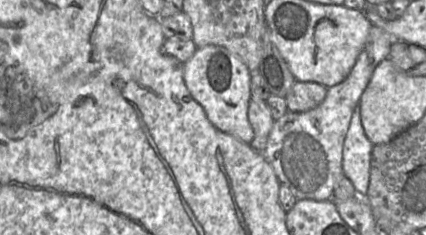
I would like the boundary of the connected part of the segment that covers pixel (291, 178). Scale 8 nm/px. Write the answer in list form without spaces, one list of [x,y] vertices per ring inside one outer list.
[[[372,26],[368,42],[359,54],[348,77],[327,89],[324,100],[307,112],[287,111],[276,120],[262,152],[281,185],[287,186],[297,200],[325,201],[332,198],[335,186],[343,176],[342,152],[352,114],[377,65],[389,58],[394,40],[384,30]]]

